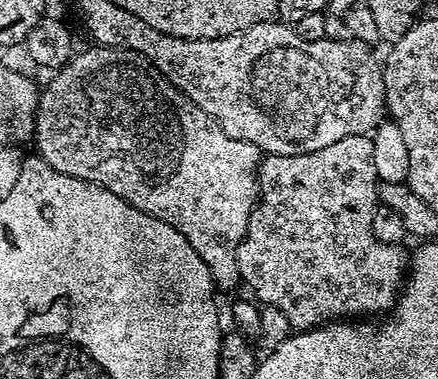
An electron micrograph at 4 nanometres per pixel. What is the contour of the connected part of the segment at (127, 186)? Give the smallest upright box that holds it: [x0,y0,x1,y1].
[34,48,262,290]

